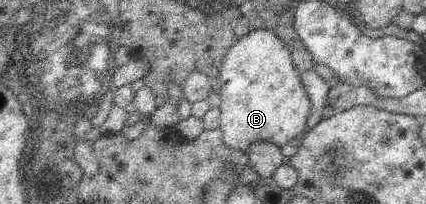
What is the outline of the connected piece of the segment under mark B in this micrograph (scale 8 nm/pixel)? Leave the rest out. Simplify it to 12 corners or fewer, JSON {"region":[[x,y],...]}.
{"region":[[257,29],[222,58],[223,142],[283,148],[312,107],[287,45]]}

